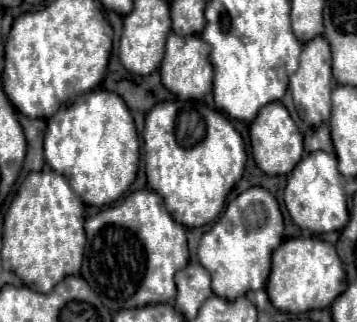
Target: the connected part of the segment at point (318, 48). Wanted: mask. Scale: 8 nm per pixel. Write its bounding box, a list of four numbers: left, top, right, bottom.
[290,37,332,127]

